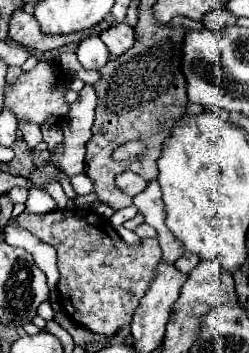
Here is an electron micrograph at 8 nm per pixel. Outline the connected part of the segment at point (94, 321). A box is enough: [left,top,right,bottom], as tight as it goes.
[20,209,160,335]

